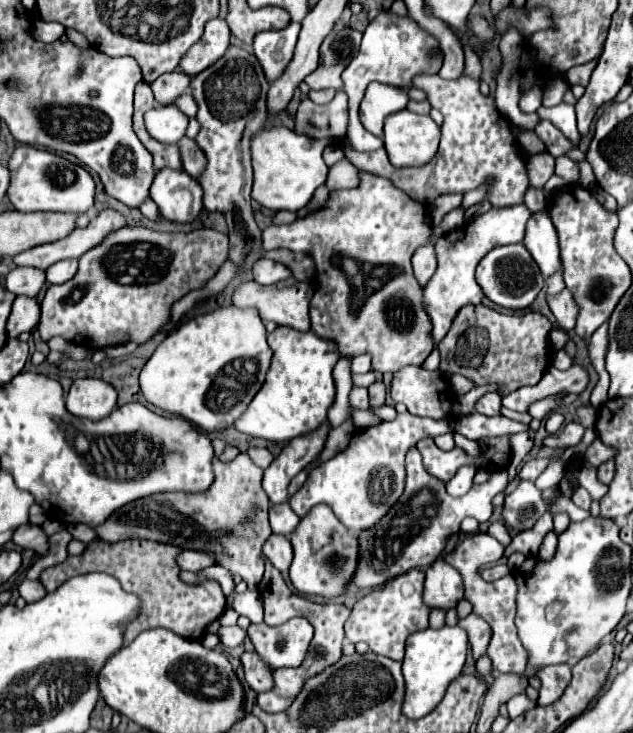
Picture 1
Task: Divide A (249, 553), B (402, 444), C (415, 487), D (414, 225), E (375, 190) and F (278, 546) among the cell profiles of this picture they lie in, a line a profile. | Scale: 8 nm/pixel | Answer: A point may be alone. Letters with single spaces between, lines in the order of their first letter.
A
B
C
D E
F

